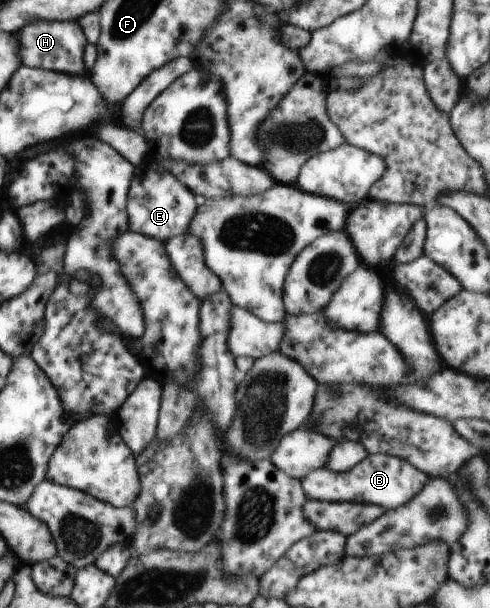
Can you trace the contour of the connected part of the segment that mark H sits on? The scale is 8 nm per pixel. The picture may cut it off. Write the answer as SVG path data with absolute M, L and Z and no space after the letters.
M44 21L26 24L18 33L19 56L24 66L60 72L71 76L88 75L83 55L87 44L86 36L77 21Z

